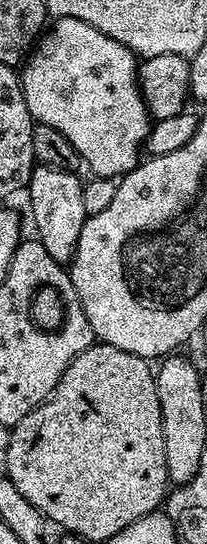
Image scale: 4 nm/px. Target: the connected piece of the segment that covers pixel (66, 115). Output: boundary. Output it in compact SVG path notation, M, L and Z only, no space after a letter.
M59 17L42 32L19 76L23 99L34 122L55 127L55 131L66 136L71 147L79 151L87 169L89 165L90 174L120 179L142 160L143 146L151 128L151 118L149 108L141 98L138 58L126 45L103 35L103 31L91 27L91 23L83 23L83 19Z

